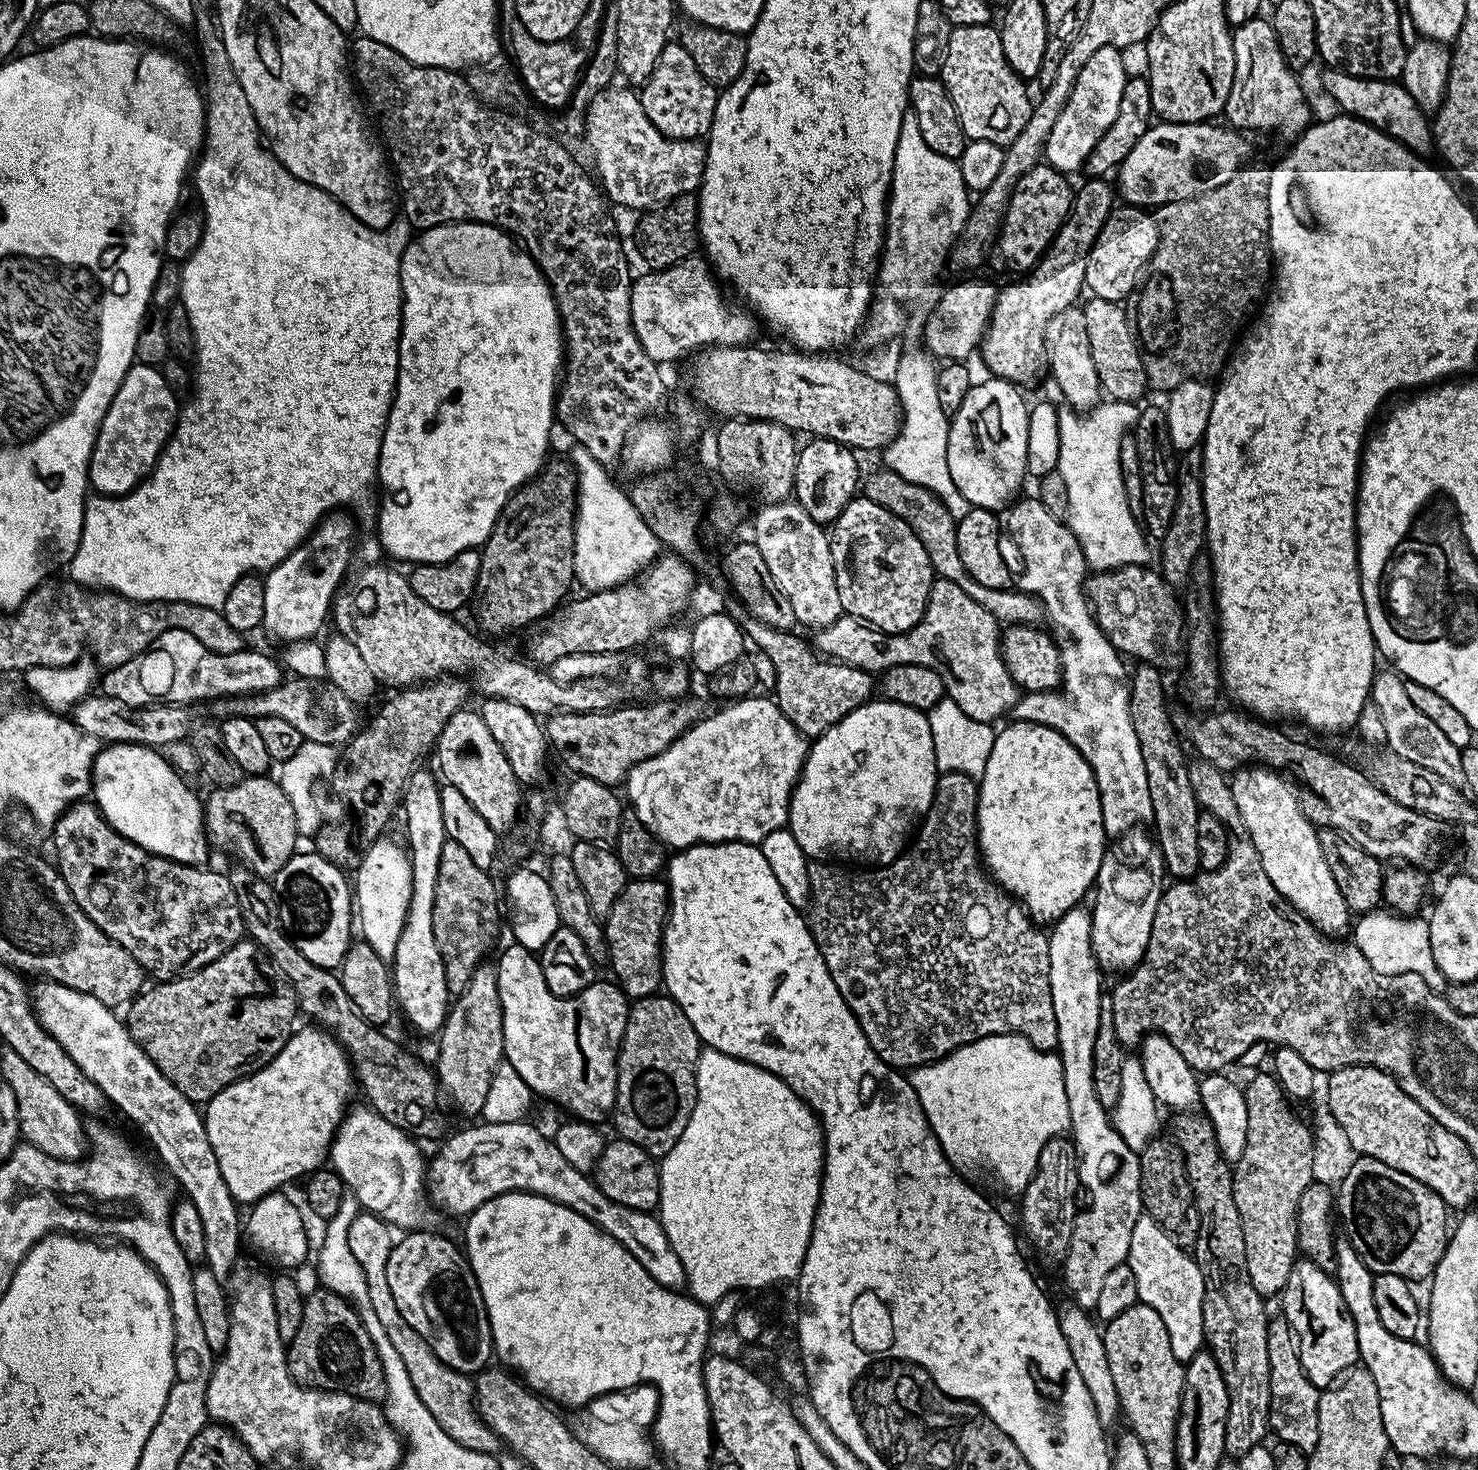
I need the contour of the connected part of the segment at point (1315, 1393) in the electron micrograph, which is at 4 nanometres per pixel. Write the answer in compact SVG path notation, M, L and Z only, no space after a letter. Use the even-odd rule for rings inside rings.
M1276 1314L1268 1321L1266 1355L1270 1357L1270 1410L1268 1427L1281 1444L1289 1444L1306 1454L1318 1446L1318 1402L1321 1389L1310 1382L1296 1349L1296 1336L1283 1315Z

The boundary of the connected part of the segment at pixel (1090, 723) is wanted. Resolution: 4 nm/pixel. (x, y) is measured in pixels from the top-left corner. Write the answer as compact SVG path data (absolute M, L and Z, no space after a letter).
M1039 498L1017 499L1007 513L1006 532L1012 535L1020 551L1020 564L1024 569L1018 572L1019 591L1035 596L1044 608L1047 623L1056 627L1055 635L1060 646L1062 662L1062 687L1055 692L1029 692L1021 695L1011 710L1016 720L1029 720L1045 724L1062 733L1086 758L1094 778L1098 782L1098 794L1102 802L1102 822L1109 837L1131 833L1140 823L1151 821L1150 786L1146 786L1146 766L1142 762L1142 746L1138 746L1138 734L1134 734L1134 722L1130 722L1130 672L1124 669L1125 657L1116 651L1108 636L1098 626L1088 603L1085 588L1090 575L1088 562L1080 545L1080 539L1073 534L1061 517L1050 514Z

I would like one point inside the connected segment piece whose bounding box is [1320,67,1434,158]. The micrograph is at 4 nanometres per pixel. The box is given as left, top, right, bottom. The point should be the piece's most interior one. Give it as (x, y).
(1385, 104)

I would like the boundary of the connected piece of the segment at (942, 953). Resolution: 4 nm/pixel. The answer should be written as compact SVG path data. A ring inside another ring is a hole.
M941 772L936 777L936 789L930 810L919 825L914 839L892 864L860 871L841 866L836 862L812 862L808 865L810 899L806 909L806 919L808 927L812 929L814 942L830 970L830 978L834 978L834 986L838 986L838 994L842 994L846 1006L850 1006L858 1026L862 1026L862 1034L866 1034L878 1058L882 1058L882 1062L897 1070L911 1070L919 1068L921 1064L932 1064L936 1060L941 1060L946 1050L953 1052L964 1044L987 1036L1009 1034L1027 1036L1028 1041L1041 1050L1055 1049L1058 1042L1054 1022L1054 1002L1050 998L1050 978L1045 960L1048 955L1048 936L1040 932L1028 932L1024 936L1025 909L985 870L979 853L979 844L976 841L978 796L979 785L975 779L964 773Z

